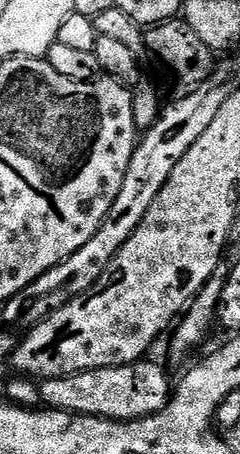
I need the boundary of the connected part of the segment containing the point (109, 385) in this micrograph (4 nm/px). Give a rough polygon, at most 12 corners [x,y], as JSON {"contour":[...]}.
{"contour":[[151,358],[44,380],[50,411],[126,422],[171,401]]}

